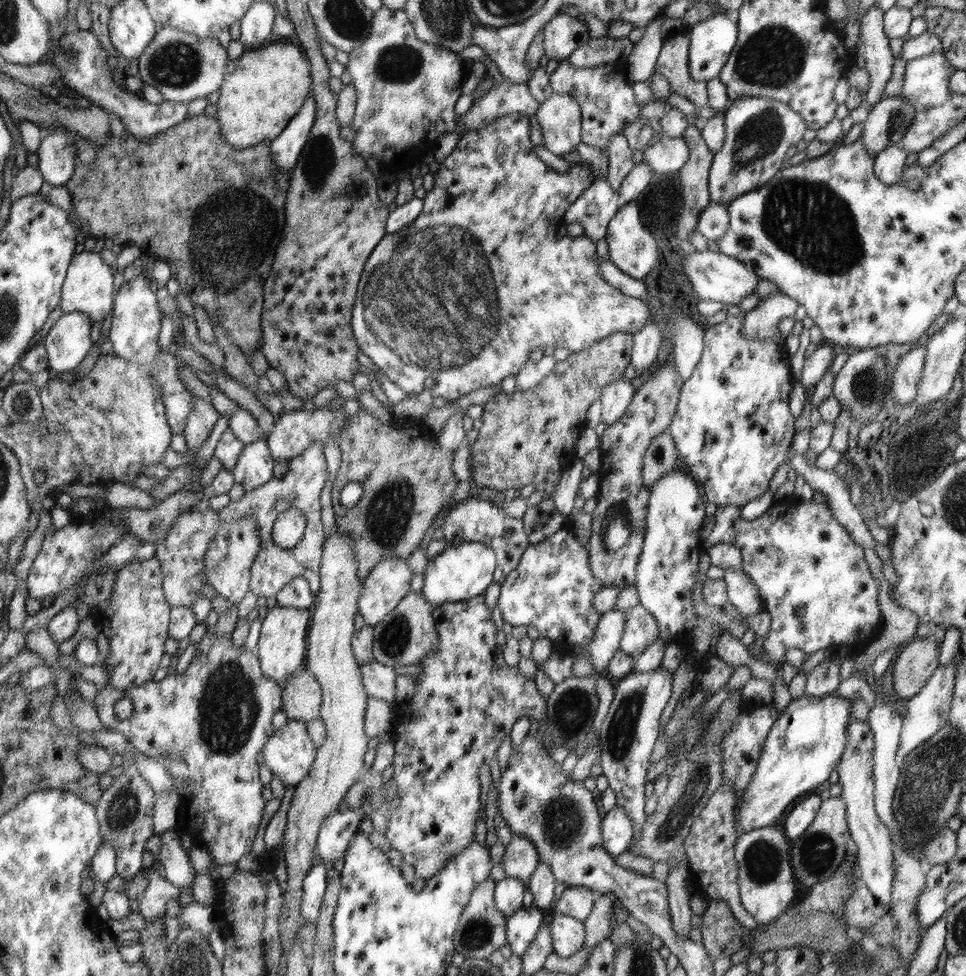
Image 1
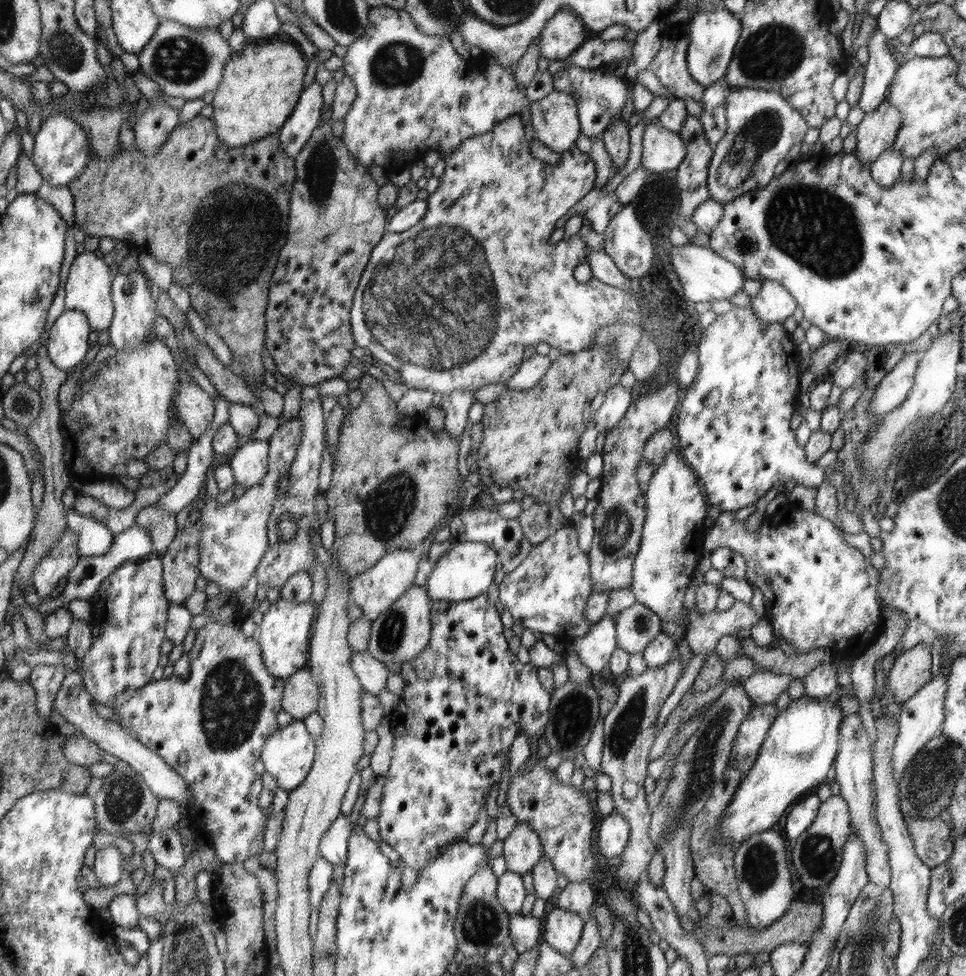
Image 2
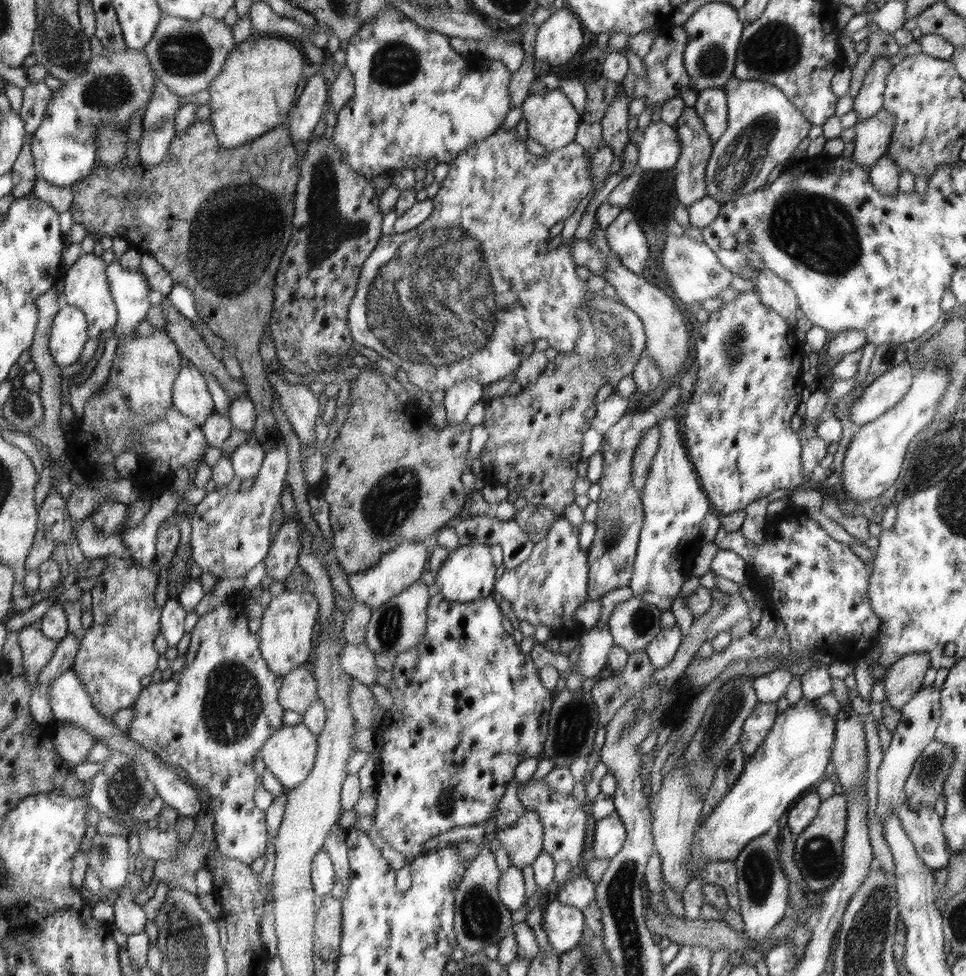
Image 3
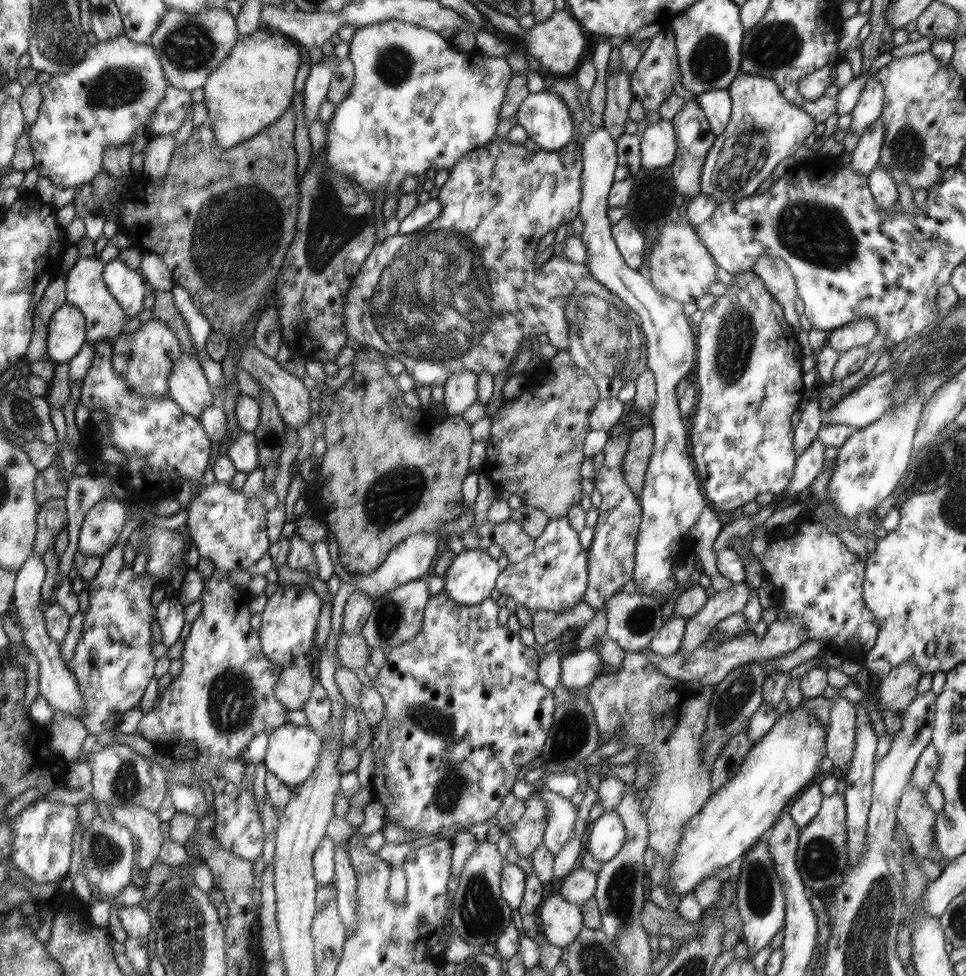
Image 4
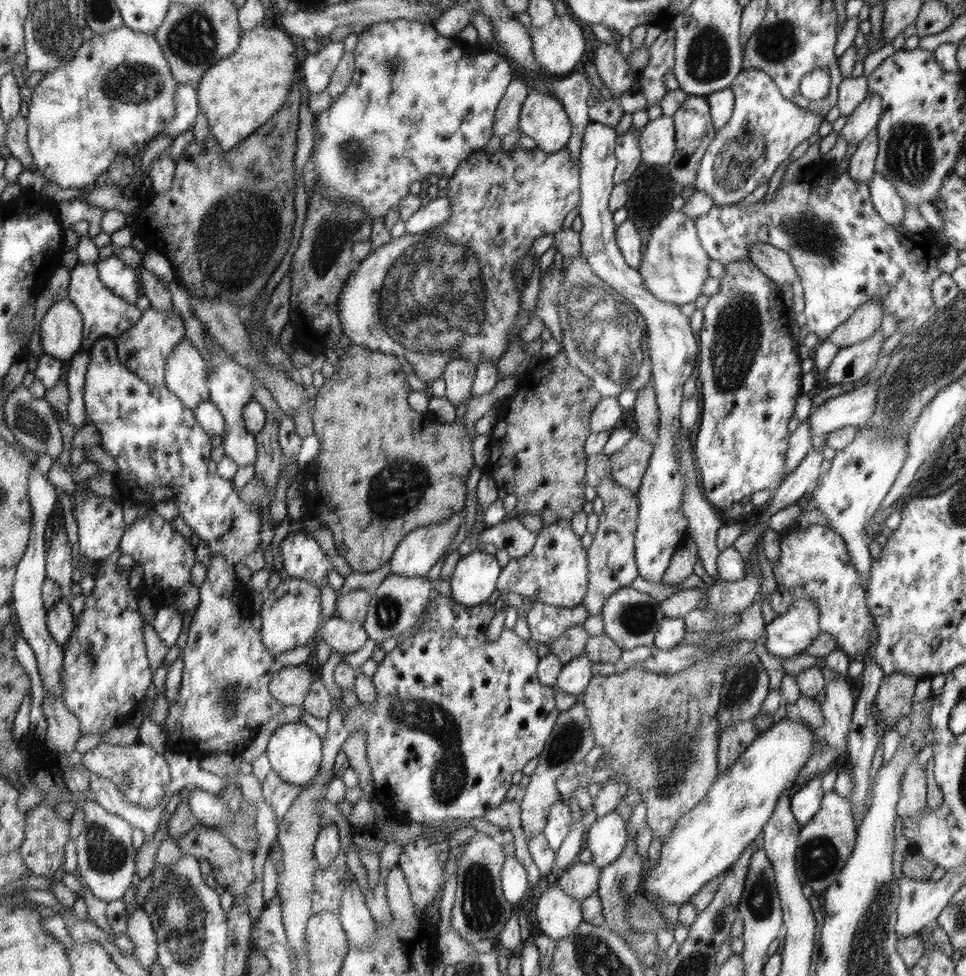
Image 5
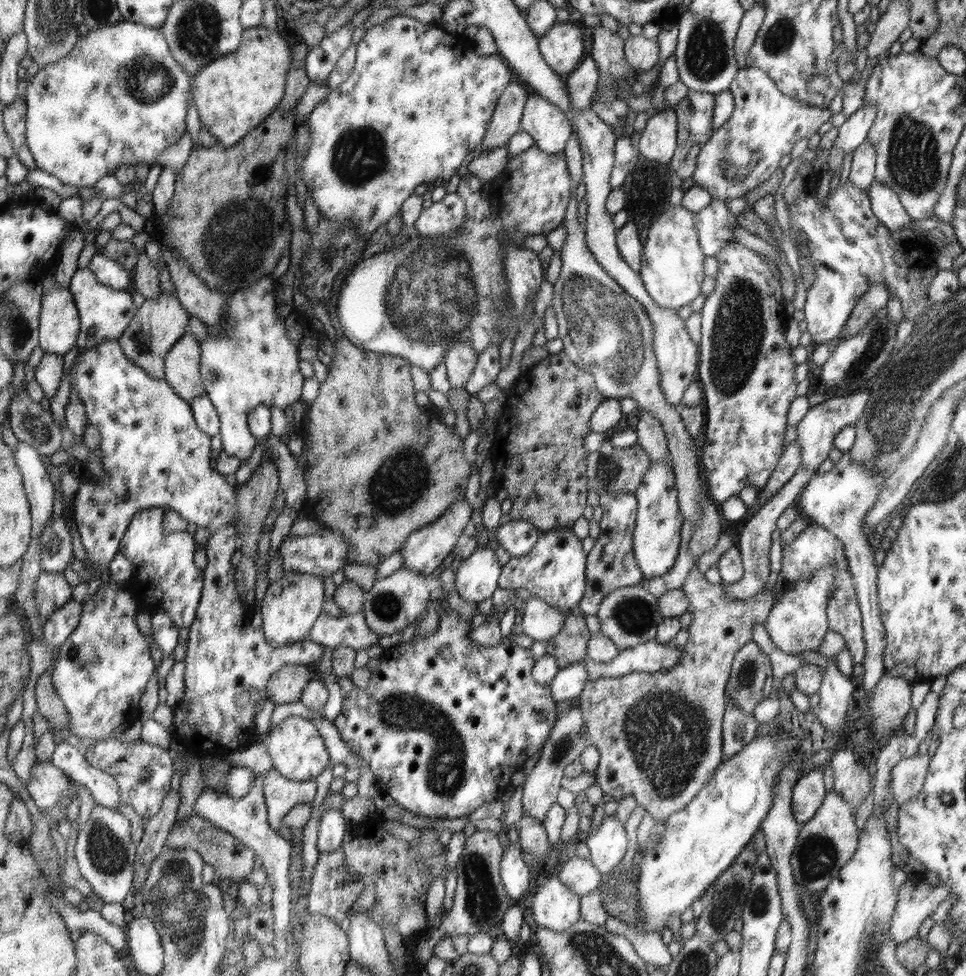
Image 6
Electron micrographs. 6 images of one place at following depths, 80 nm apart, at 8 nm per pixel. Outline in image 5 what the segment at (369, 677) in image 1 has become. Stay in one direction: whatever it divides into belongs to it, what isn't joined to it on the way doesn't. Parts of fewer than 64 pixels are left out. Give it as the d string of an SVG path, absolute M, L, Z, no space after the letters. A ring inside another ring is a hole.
M332 616L320 625L316 638L324 640L332 651L348 655L356 653L364 646L364 642L368 640L368 634L362 622L348 622L340 617Z

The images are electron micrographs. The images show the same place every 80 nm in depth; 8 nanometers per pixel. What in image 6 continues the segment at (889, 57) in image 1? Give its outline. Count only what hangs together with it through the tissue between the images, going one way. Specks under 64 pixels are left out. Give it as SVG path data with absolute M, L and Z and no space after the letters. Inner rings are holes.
M865 104L860 110L856 110L839 127L834 146L838 146L844 152L844 156L852 151L854 152L867 140L874 119L876 119L874 104Z

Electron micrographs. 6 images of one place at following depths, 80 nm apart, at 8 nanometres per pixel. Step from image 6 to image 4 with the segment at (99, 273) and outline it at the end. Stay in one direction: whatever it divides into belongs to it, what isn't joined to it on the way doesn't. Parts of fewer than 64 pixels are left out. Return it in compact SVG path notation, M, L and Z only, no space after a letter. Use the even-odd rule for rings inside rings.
M116 258L105 265L103 271L107 287L128 314L134 319L144 308L144 298L150 294L143 273L128 268L124 262Z

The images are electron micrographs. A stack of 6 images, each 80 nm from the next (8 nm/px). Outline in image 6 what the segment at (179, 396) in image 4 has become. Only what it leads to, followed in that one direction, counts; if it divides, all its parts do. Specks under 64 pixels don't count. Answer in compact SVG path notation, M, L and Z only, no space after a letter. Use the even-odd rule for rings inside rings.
M188 331L166 358L168 384L189 403L206 394L206 384L201 376L201 351L202 344Z

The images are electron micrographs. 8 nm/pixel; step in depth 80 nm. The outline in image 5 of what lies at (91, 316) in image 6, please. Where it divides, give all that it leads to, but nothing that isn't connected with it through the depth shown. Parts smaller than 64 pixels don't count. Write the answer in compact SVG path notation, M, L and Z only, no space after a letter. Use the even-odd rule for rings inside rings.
M77 263L71 270L67 297L76 305L84 316L84 346L86 350L104 337L115 339L117 336L135 327L135 323L143 316L144 311L139 310L134 304L127 302L123 297L116 296L100 280L99 271L95 263Z

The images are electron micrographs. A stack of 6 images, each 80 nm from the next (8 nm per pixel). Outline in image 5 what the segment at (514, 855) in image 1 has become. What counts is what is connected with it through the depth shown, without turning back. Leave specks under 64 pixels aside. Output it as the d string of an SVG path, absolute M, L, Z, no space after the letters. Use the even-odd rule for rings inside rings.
M583 702L574 704L568 710L559 711L554 728L547 738L543 752L538 756L538 766L531 774L529 784L519 796L521 825L527 841L533 834L543 832L546 826L549 809L560 797L555 783L558 777L570 764L582 761L594 746L597 746L597 744L595 743L591 722L587 715L587 708L583 705Z

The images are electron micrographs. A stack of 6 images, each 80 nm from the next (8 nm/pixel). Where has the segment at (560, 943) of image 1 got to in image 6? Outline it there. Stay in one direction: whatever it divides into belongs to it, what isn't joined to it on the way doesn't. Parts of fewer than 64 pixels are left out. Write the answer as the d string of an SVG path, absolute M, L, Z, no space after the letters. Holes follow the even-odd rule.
M556 874L545 877L538 885L538 891L532 898L532 918L538 926L543 926L556 932L564 932L581 919L581 897L572 892Z

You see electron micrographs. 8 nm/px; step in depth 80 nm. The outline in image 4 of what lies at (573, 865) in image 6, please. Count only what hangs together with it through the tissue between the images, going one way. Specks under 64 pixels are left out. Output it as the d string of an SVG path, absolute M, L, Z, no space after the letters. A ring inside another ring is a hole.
M584 867L572 870L562 880L555 883L559 893L568 901L578 906L586 904L594 895L597 877Z

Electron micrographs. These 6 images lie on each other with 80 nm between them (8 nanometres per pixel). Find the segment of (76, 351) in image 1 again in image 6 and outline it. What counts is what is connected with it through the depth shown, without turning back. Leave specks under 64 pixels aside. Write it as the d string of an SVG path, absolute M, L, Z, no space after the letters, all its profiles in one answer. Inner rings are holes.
M54 267L42 277L42 302L39 315L39 346L44 353L68 354L81 330L78 320L78 305L70 288L60 286L53 276Z

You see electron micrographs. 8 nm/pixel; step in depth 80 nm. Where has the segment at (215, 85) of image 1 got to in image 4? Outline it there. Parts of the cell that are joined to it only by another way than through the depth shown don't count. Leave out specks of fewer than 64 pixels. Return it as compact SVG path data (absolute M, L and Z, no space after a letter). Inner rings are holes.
M206 8L199 14L168 9L149 44L159 54L160 62L163 62L164 77L168 83L178 90L194 92L204 88L208 76L231 55L239 38L236 19L226 8Z

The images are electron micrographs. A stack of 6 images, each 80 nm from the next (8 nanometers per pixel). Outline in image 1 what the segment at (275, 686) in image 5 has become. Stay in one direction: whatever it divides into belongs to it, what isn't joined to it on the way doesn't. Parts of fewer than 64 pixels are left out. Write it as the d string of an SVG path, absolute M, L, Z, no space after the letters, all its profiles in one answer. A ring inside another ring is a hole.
M294 674L282 692L283 711L289 720L308 721L322 715L322 685L314 675Z

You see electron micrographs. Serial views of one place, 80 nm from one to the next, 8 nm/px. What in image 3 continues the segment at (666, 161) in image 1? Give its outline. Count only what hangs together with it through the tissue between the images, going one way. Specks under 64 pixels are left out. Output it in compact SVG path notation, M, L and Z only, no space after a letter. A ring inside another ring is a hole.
M651 122L641 138L637 165L641 172L673 169L678 162L681 146L675 127L664 122Z

